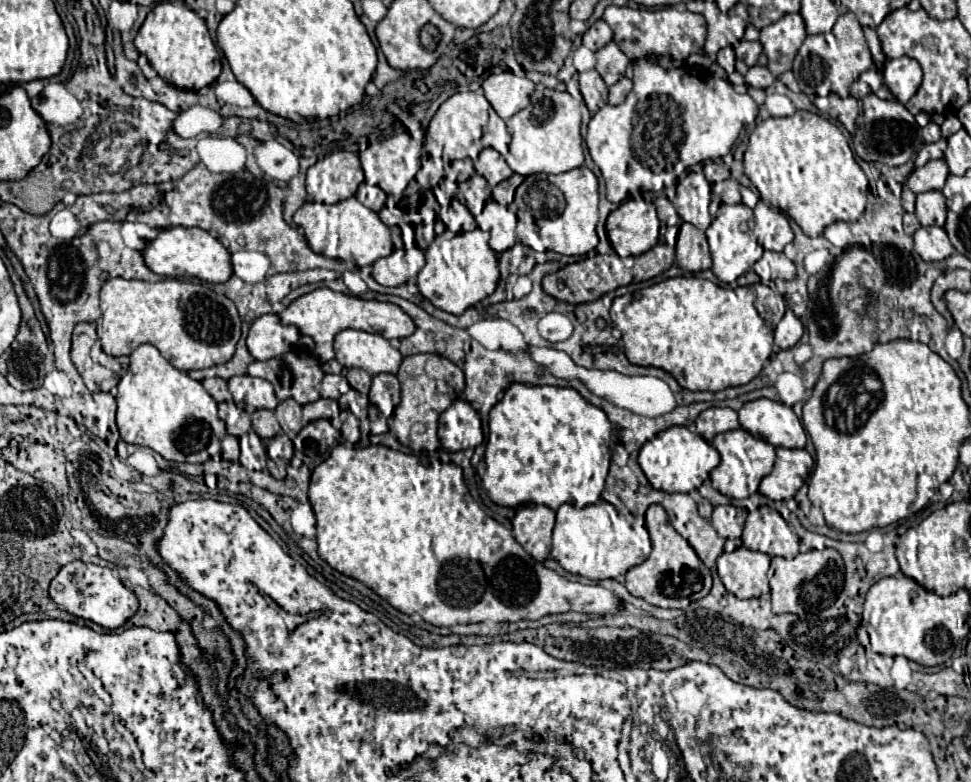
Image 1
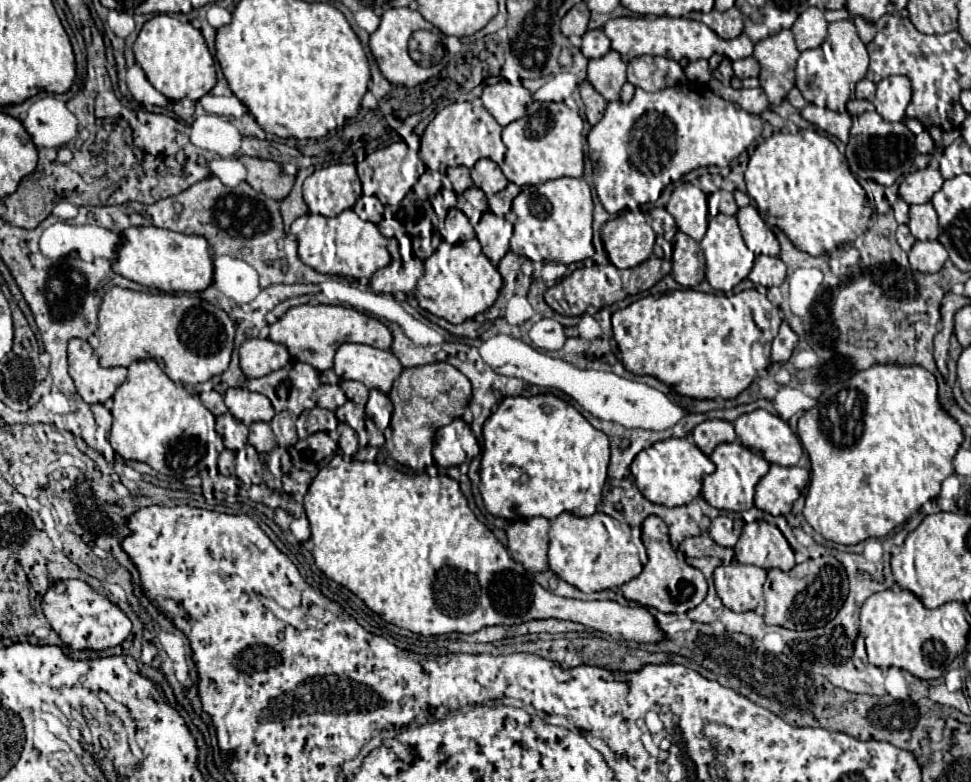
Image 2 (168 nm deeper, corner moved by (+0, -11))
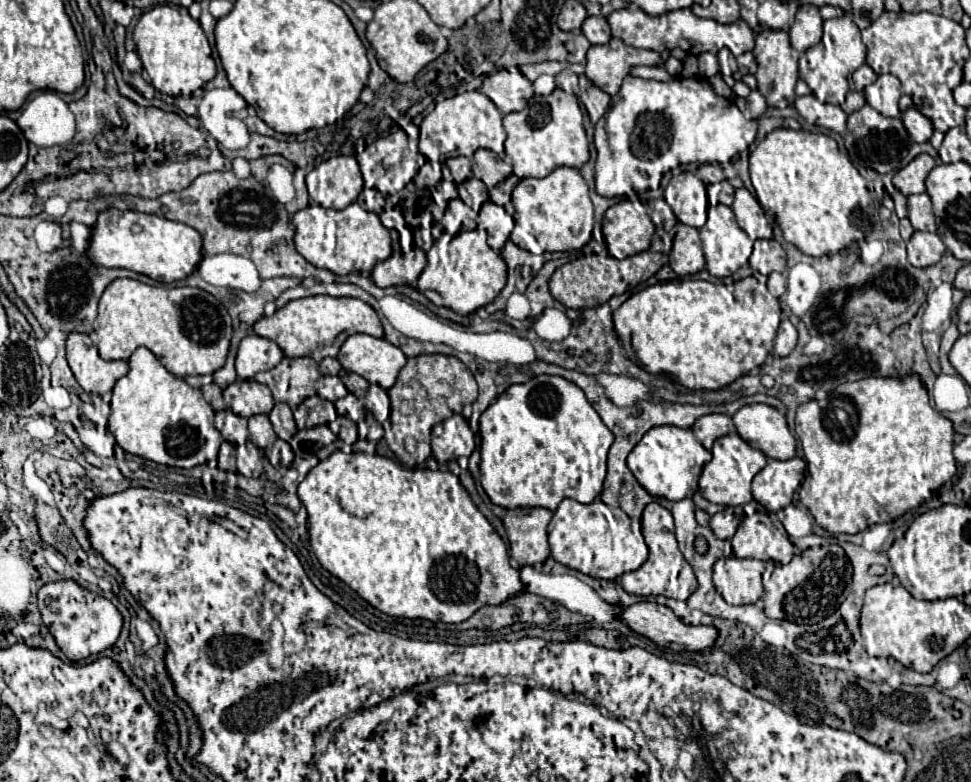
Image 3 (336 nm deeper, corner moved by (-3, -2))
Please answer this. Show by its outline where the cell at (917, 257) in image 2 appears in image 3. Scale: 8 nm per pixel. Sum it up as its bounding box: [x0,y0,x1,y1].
[907,232,945,268]

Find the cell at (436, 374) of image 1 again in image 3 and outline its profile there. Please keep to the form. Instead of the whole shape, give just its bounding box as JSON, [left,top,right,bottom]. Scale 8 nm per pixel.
[389,354,477,468]

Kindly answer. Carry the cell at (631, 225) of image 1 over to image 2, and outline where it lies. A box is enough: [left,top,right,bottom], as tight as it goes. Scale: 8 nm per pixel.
[602,211,656,269]

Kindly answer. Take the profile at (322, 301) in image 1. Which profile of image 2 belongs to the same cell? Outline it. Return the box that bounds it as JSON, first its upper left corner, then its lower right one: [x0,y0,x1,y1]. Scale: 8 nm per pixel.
[268,303,394,371]

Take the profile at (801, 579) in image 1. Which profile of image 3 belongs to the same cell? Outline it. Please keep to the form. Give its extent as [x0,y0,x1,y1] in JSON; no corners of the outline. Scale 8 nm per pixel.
[763,544,851,624]

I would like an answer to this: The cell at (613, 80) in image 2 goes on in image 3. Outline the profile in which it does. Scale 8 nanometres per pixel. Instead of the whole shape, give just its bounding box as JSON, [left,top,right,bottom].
[585,38,663,96]

